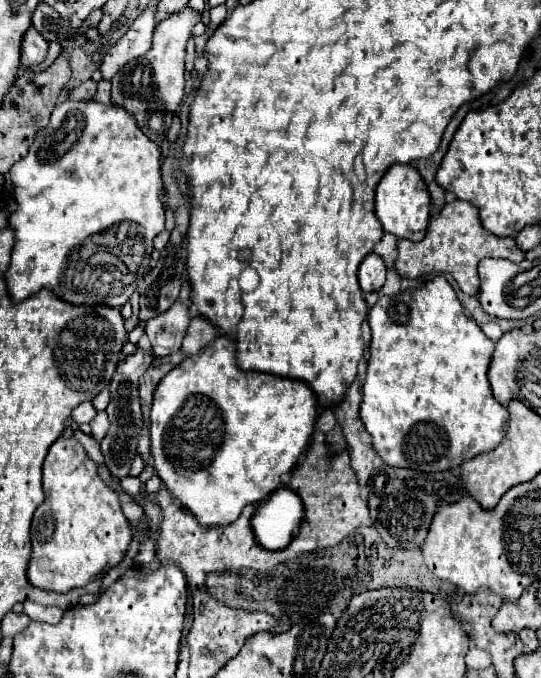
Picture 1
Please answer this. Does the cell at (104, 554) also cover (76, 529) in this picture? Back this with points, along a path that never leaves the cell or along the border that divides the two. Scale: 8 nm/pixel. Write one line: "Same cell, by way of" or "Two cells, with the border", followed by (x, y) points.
Same cell, by way of (89, 541)

